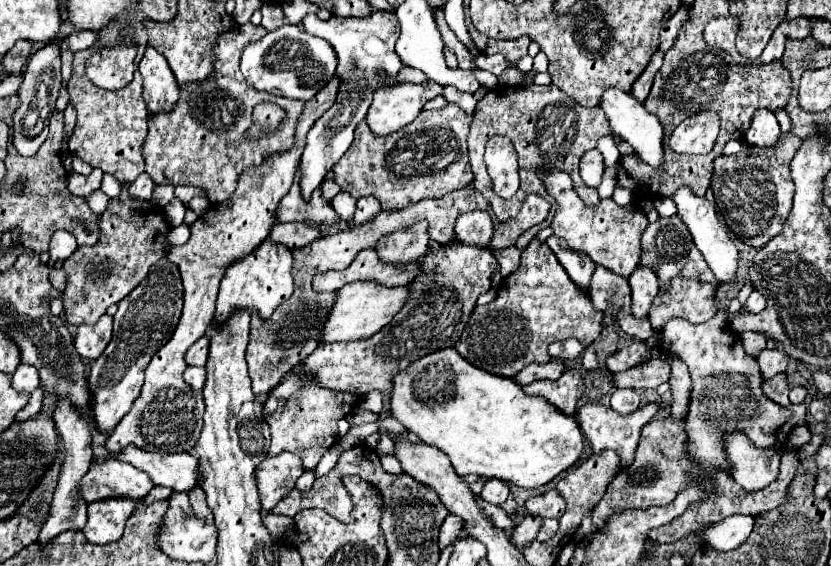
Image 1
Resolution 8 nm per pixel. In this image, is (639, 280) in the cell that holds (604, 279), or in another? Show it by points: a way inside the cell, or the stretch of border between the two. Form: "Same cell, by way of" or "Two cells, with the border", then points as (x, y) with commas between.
Two cells, with the border (628, 278), (628, 282), (632, 293), (631, 309), (633, 315), (635, 316), (636, 320), (643, 320), (644, 318), (648, 318)

